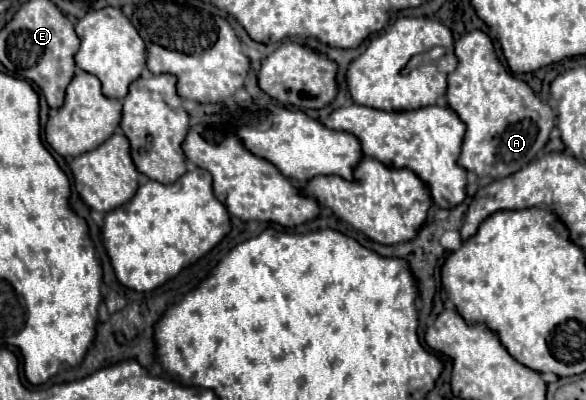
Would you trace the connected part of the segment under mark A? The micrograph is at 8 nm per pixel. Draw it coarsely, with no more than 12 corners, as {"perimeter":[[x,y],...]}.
{"perimeter":[[490,37],[454,45],[458,163],[498,181],[546,145],[554,113]]}

